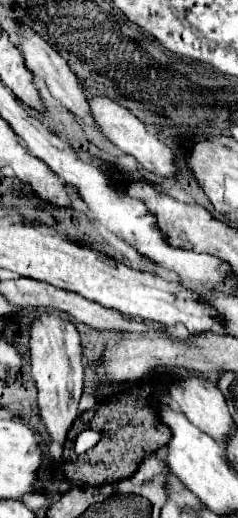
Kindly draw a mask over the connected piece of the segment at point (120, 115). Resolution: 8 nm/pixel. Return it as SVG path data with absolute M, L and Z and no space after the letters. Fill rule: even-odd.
M89 97L89 107L91 107L91 115L93 115L93 121L97 123L97 127L103 131L103 135L115 143L123 153L129 153L129 155L135 155L135 159L151 173L157 173L157 175L163 175L163 177L173 177L177 167L173 165L173 157L175 157L175 151L167 145L163 145L153 133L149 133L145 129L145 125L133 115L129 113L125 107L121 107L119 103L107 99L107 97Z

